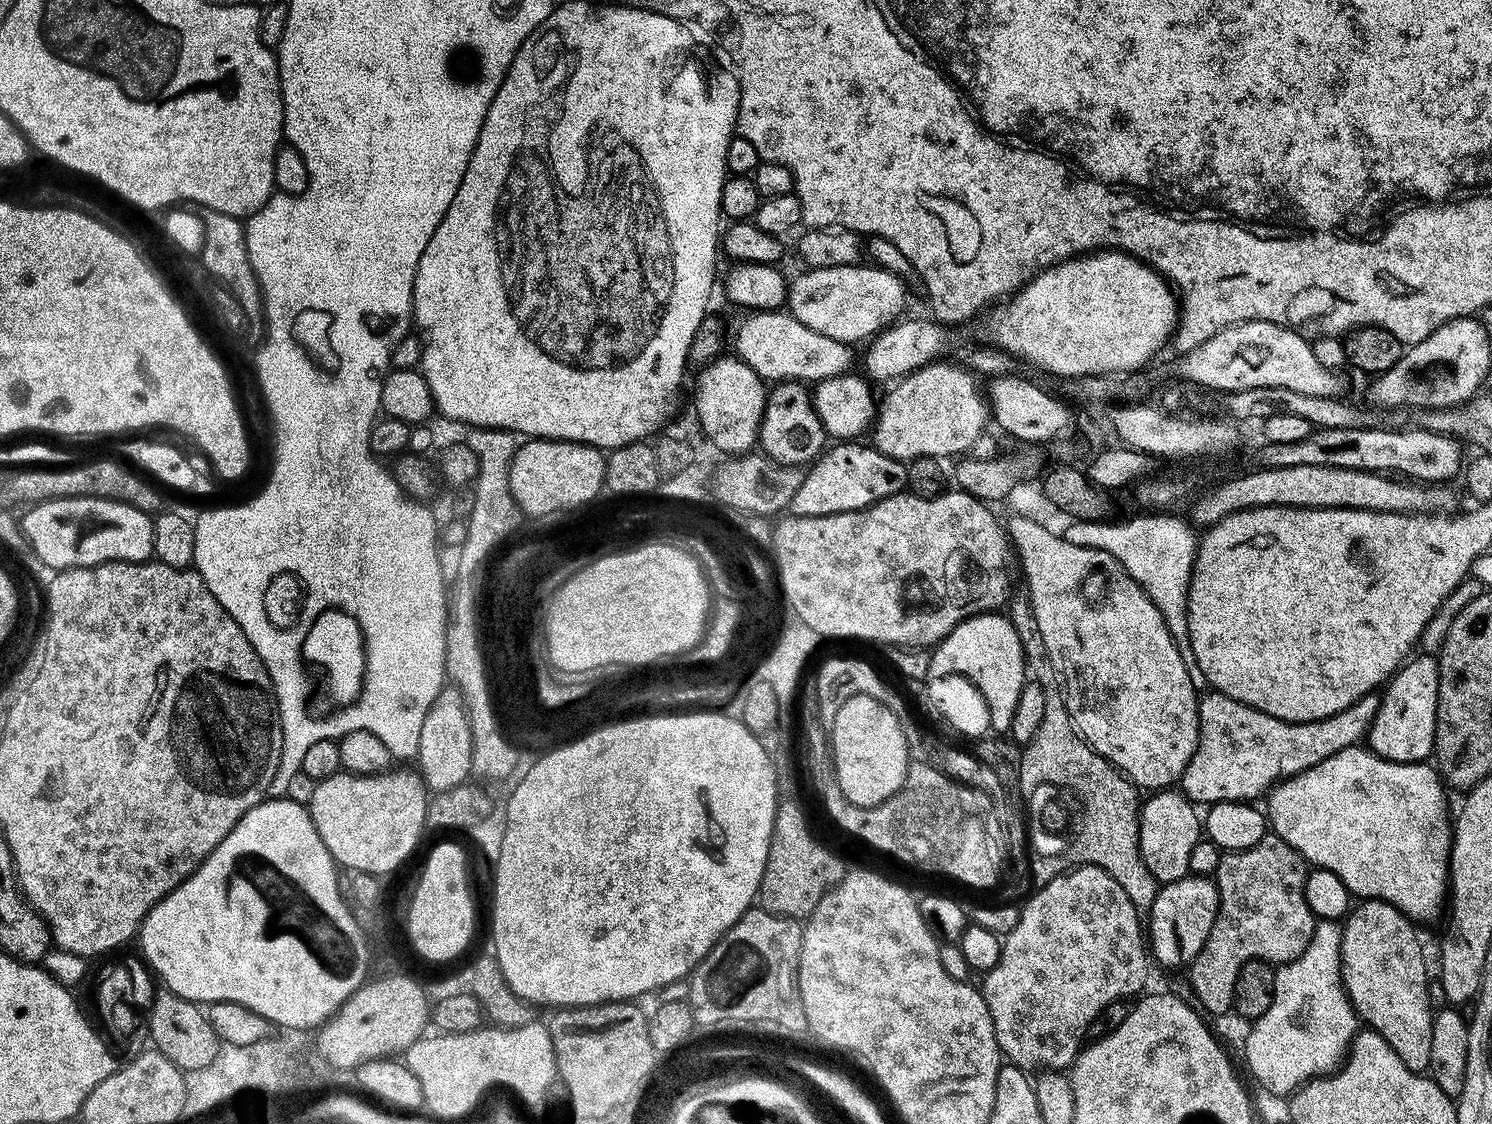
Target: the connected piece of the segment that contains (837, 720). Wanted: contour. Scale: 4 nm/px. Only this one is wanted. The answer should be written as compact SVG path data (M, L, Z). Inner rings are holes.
M845 696L830 720L830 743L840 793L854 806L878 806L904 785L908 773L909 733L882 702L869 696Z

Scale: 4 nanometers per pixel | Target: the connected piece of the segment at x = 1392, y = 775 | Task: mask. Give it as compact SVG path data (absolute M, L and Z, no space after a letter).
M1357 746L1342 750L1289 780L1281 780L1266 797L1266 820L1271 831L1290 842L1309 865L1338 874L1353 897L1391 904L1423 926L1439 916L1441 919L1450 892L1450 816L1448 820L1444 792L1442 777L1431 763L1399 764Z

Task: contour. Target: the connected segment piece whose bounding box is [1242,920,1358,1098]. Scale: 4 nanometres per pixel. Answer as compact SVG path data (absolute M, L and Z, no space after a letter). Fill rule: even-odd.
M1321 920L1317 923L1309 946L1298 958L1276 968L1274 1002L1270 1010L1258 1018L1250 1030L1249 1038L1242 1051L1242 1057L1252 1076L1268 1092L1287 1097L1302 1084L1316 1077L1335 1073L1349 1053L1352 1041L1358 1033L1358 1017L1352 1003L1344 992L1344 978L1340 975L1340 947L1342 928L1337 921Z

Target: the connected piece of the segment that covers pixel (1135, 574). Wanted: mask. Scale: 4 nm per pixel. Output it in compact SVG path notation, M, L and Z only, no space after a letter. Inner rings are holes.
M1144 514L1136 516L1125 524L1111 522L1088 523L1078 520L1069 523L1069 528L1062 532L1064 539L1071 544L1087 548L1101 548L1114 558L1118 558L1121 568L1146 590L1148 597L1158 606L1158 614L1166 622L1166 630L1170 630L1170 638L1174 638L1174 646L1178 646L1178 654L1182 654L1182 663L1186 665L1186 674L1190 674L1190 682L1194 682L1197 690L1205 687L1206 681L1198 662L1194 658L1194 650L1190 646L1190 626L1188 625L1188 587L1192 577L1192 567L1196 561L1197 533L1187 519L1179 520L1172 514Z

